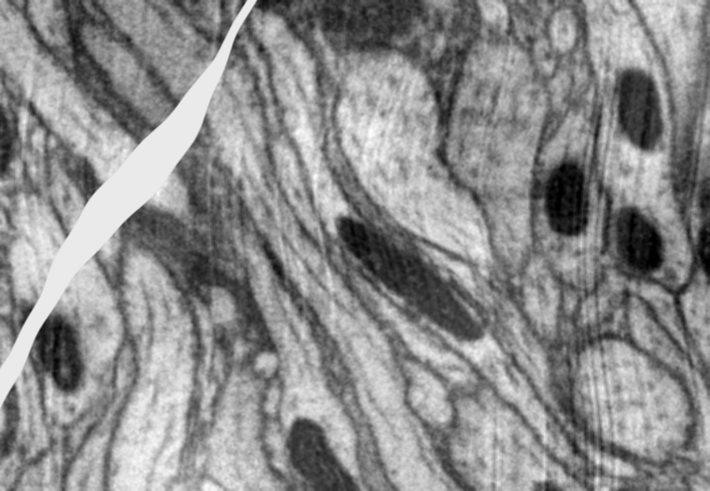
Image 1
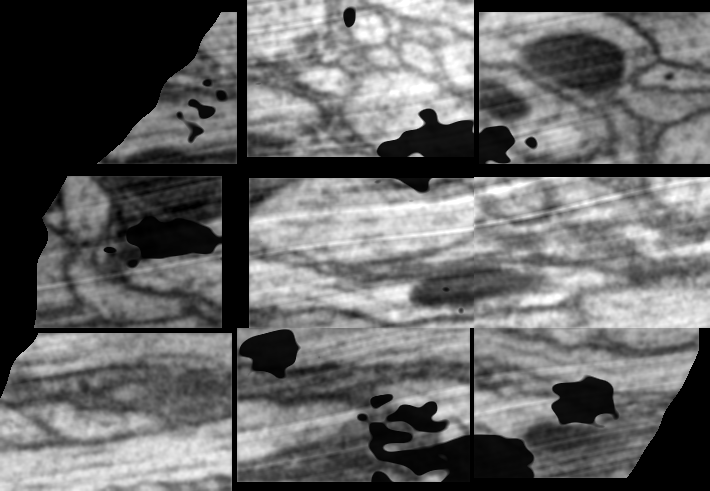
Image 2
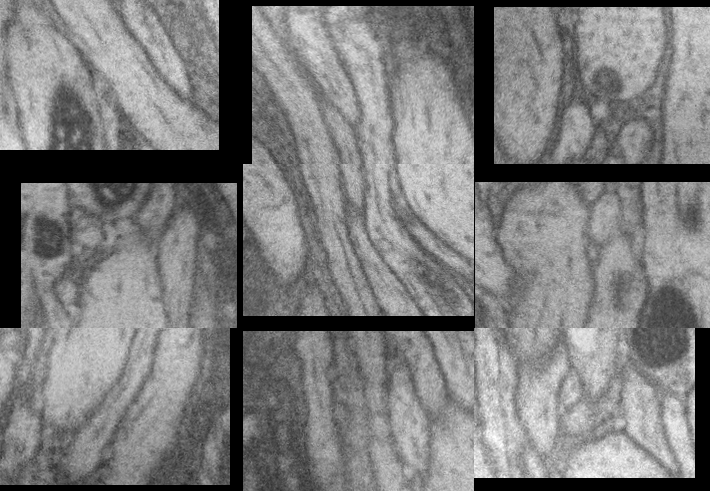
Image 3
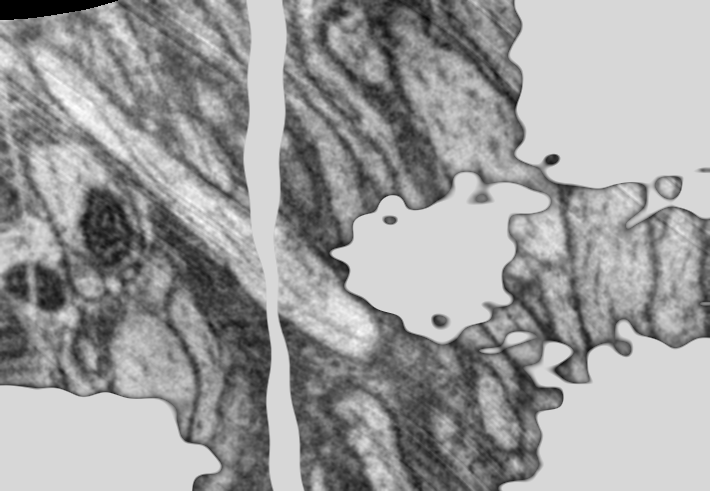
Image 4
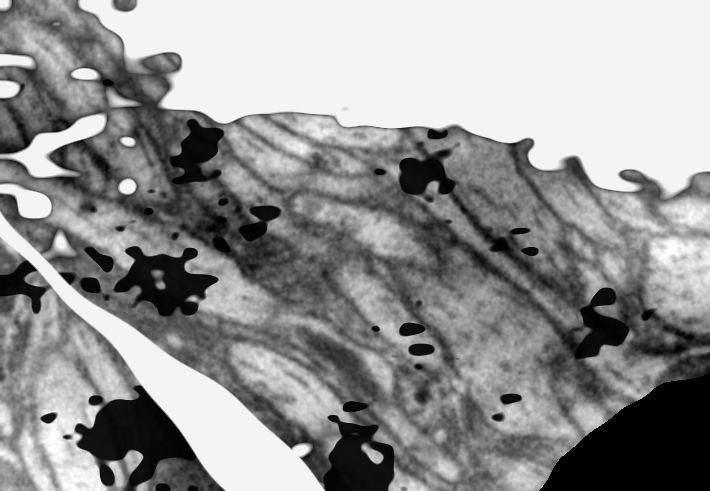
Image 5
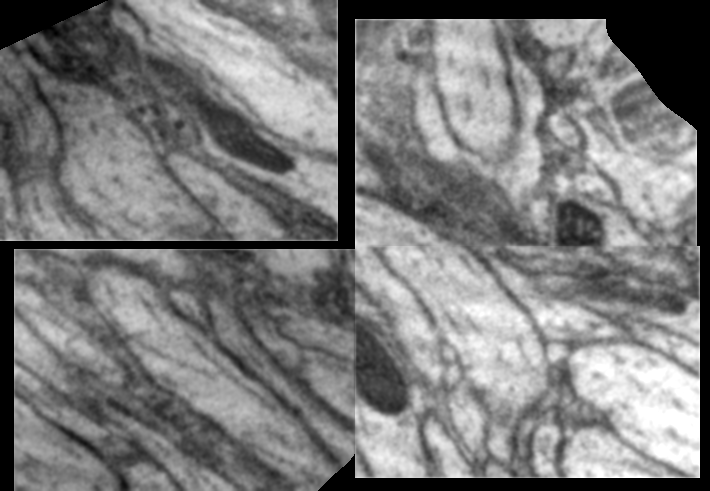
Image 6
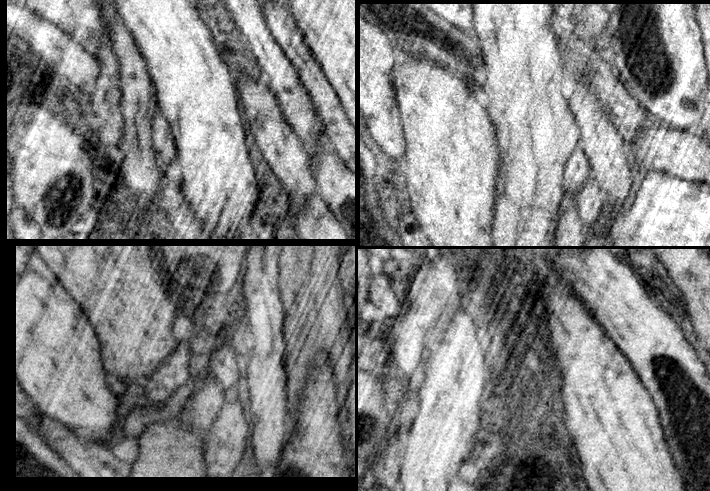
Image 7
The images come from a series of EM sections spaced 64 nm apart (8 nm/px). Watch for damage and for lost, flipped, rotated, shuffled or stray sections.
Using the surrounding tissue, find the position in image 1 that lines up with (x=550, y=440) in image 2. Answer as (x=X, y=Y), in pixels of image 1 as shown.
(x=305, y=447)

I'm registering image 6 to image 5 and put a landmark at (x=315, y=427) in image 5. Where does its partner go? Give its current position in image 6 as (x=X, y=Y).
(x=286, y=86)

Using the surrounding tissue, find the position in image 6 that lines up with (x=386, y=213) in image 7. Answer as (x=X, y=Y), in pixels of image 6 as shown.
(x=168, y=116)

